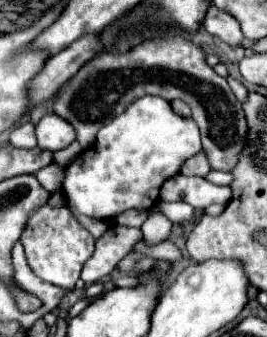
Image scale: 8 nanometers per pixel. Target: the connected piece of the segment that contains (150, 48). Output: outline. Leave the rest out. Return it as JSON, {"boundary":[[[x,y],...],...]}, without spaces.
{"boundary":[[[165,35],[143,41],[123,55],[97,55],[79,69],[69,87],[65,87],[57,97],[55,113],[73,125],[77,141],[83,149],[89,149],[95,143],[97,131],[143,95],[157,95],[167,101],[173,101],[175,97],[183,99],[191,107],[193,119],[201,129],[203,147],[211,167],[217,171],[233,171],[241,151],[245,149],[249,131],[243,107],[233,95],[227,79],[219,77],[205,63],[205,51],[181,35]]]}

